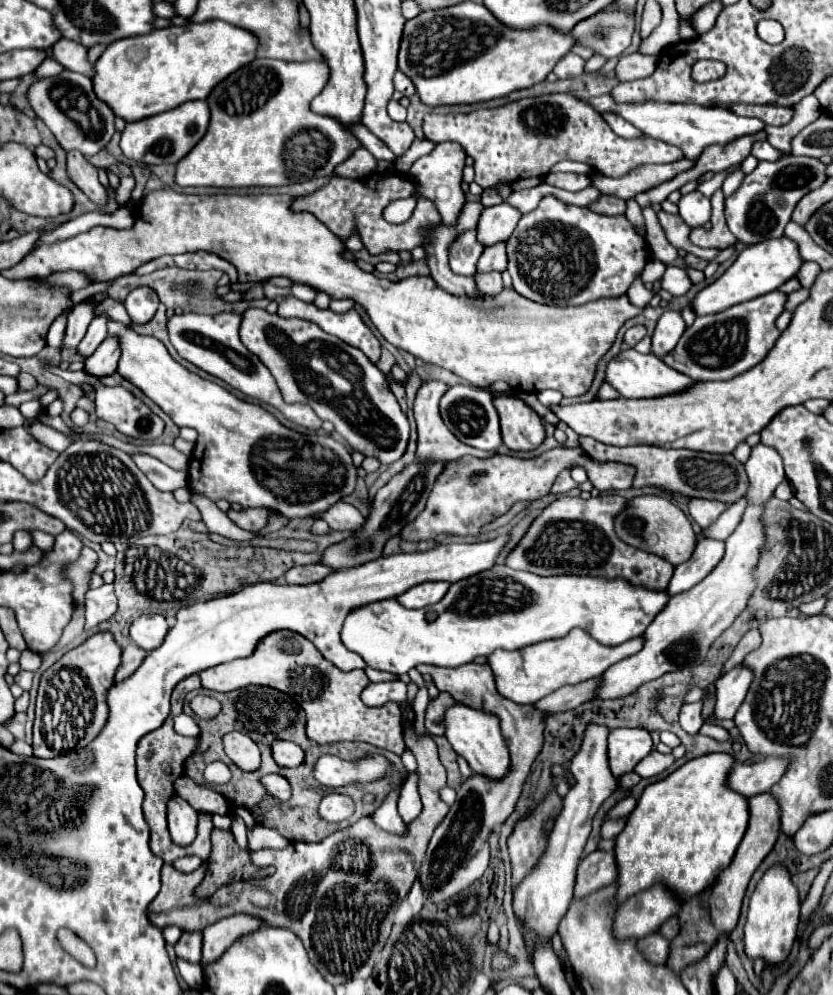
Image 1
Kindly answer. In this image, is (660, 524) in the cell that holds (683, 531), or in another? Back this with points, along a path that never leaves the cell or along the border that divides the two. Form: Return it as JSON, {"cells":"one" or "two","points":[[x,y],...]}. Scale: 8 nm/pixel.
{"cells":"one","points":[[672,533]]}

